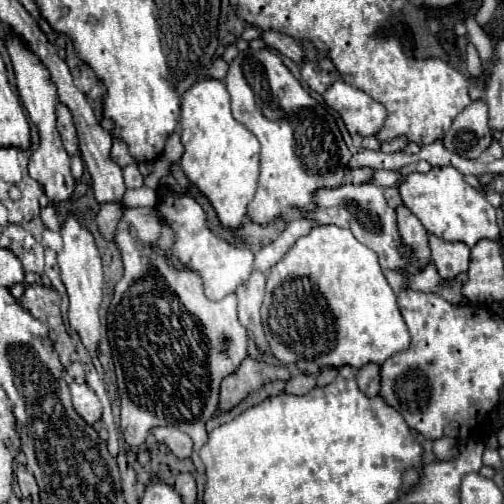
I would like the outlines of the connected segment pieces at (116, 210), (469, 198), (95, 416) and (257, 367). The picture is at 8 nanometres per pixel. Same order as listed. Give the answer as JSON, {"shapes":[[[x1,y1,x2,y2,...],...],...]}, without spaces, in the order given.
{"shapes":[[[116,202,102,204,96,222,98,222,98,228,100,228,100,232,102,232,104,238,108,238,108,240,114,238,116,226,118,226,118,222,122,218,122,212,124,212,124,208,120,204,116,204]],[[450,166,430,168,430,172,408,172,402,174,398,184,402,202,414,212,414,216,422,222,422,226,440,236,448,238,450,242,464,242,474,246,482,238,498,240,498,224,496,224,496,210,486,202,484,194,470,184,464,182,464,176]],[[72,382,72,384,70,384,70,392,72,392,74,410,76,410,88,424,98,422,98,420,100,420,100,414,102,414,102,404,100,404,98,396,94,394,94,390,90,390,84,382]],[[246,358,236,374,230,374,224,378,220,388,220,410,226,412,234,408,240,400,244,400,250,392,264,386,268,380,288,380,290,372,286,366,272,366,254,358]]]}

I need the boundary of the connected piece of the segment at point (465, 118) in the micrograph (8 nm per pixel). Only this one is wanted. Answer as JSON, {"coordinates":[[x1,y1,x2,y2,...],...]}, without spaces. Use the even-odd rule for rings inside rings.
{"coordinates":[[480,98,466,106,444,134,444,146,462,156,478,158,492,142,492,130,488,126,488,104]]}

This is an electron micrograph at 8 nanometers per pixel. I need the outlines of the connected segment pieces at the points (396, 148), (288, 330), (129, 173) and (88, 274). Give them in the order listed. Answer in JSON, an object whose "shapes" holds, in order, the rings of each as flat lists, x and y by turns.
{"shapes":[[[398,136,398,138,394,138,394,140,388,140,388,142,382,142,382,146,380,146,380,150,384,150,384,152,400,152,400,150,404,150,408,146,408,138,406,136]],[[316,226,310,234,302,236,274,268,270,268,262,322,272,354,286,364,314,360,320,366,340,368,350,364,360,368,368,362,384,364,390,356,408,350,410,346,410,334,400,314,398,298,380,268,378,254,358,242,348,228,338,226]],[[128,164,124,168,124,180,126,180,126,188,140,188,144,182,142,182,142,174,138,170,136,164]],[[68,214,64,218,60,234,64,240,64,248,58,252,58,266,60,266,62,282,70,296,70,310,68,310,70,326,74,330,80,330,80,338,84,338,84,344,88,346,88,350,92,350,92,354,96,354,96,348,100,342,98,308,102,302,102,284,104,284,102,260,100,260,92,232,74,214]]]}

